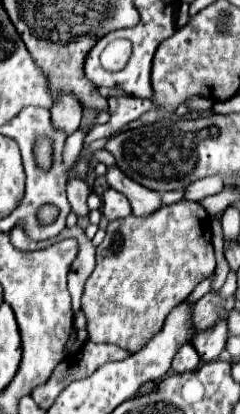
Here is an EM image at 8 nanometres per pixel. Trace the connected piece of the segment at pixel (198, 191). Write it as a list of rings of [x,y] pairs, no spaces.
[[[207,177],[207,179],[201,179],[199,183],[187,187],[187,193],[185,193],[185,199],[189,201],[199,201],[203,197],[209,197],[209,195],[215,195],[217,191],[223,189],[223,179],[219,177]]]

